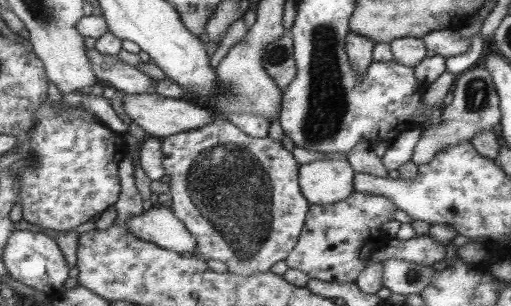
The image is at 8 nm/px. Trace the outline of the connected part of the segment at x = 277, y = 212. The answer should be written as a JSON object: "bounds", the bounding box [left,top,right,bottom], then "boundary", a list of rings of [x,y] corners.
{"bounds":[160,113,309,277],"boundary":[[[216,113],[215,116],[212,117],[212,122],[202,127],[202,129],[188,130],[174,136],[164,137],[160,139],[160,141],[160,165],[162,165],[162,169],[164,169],[164,174],[170,176],[168,193],[170,197],[172,197],[172,202],[169,207],[173,211],[174,217],[184,225],[184,229],[192,235],[193,240],[196,240],[199,257],[205,261],[208,259],[220,261],[220,263],[226,265],[228,273],[248,277],[253,273],[268,272],[268,269],[270,269],[276,261],[282,261],[282,259],[287,256],[287,253],[298,240],[300,231],[304,225],[309,203],[304,199],[302,192],[299,190],[300,186],[298,185],[297,174],[299,165],[293,159],[292,153],[287,152],[280,142],[274,142],[274,140],[270,140],[268,137],[249,137],[242,133],[240,129],[237,129],[234,125],[226,121],[224,117]]]}

